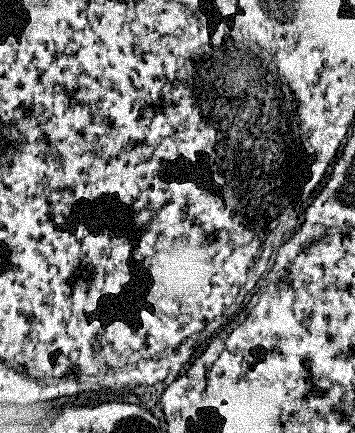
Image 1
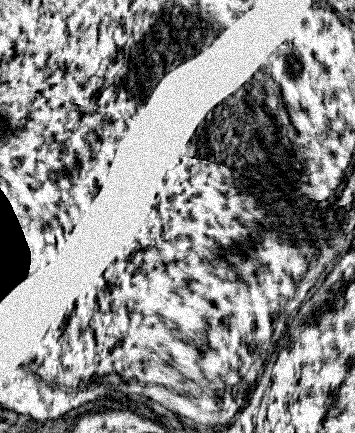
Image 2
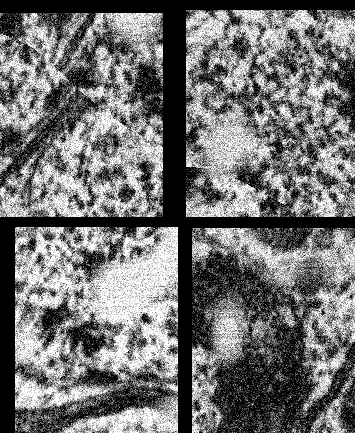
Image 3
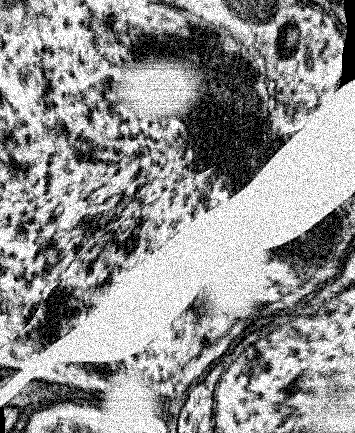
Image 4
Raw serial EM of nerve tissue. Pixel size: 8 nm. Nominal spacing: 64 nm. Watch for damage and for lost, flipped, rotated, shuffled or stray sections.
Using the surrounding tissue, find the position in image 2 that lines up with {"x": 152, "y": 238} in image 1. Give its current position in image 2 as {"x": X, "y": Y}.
{"x": 184, "y": 255}

